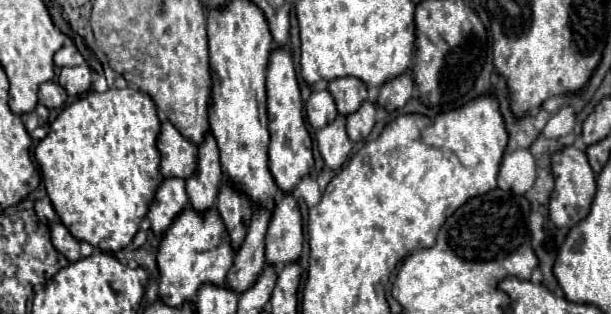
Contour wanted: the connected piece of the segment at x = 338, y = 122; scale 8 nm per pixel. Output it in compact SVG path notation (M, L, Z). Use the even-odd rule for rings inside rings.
M337 115L335 121L325 125L317 131L317 143L319 151L323 155L323 161L329 169L339 169L347 155L351 153L351 139L345 129L345 117Z

